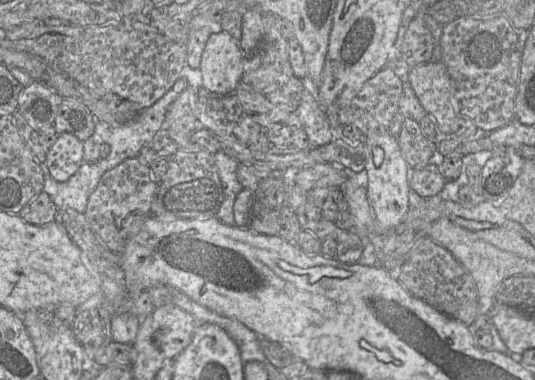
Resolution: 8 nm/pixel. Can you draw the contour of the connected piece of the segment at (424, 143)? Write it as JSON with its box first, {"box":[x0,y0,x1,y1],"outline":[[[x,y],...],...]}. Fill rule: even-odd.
{"box":[397,119,437,170],"outline":[[[404,119],[397,141],[403,157],[412,170],[425,168],[437,152],[437,141],[426,138],[420,124],[413,119]]]}

